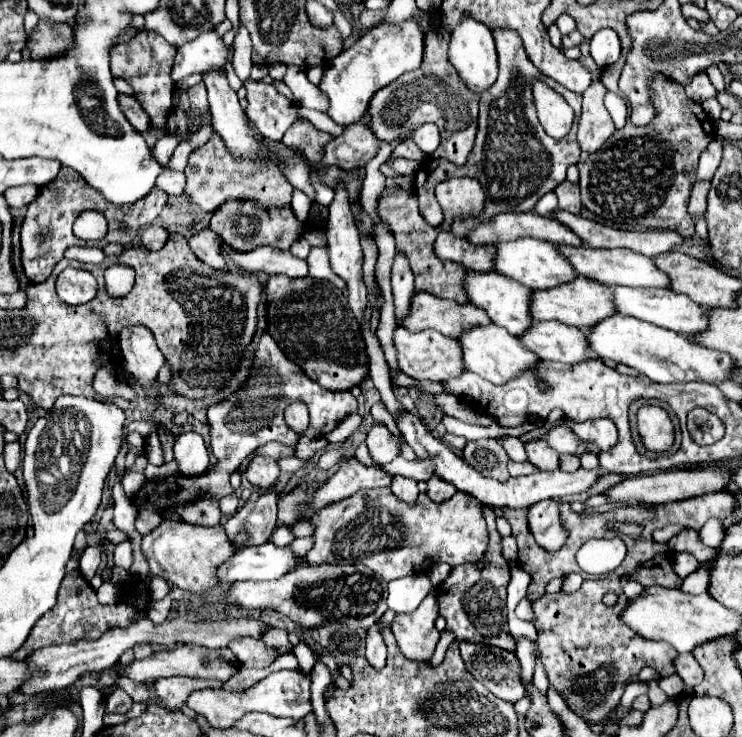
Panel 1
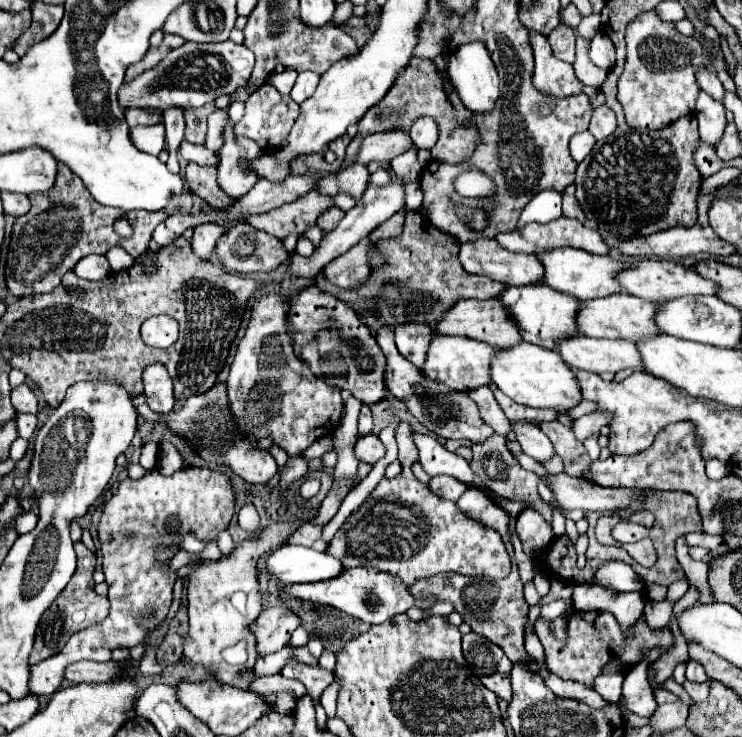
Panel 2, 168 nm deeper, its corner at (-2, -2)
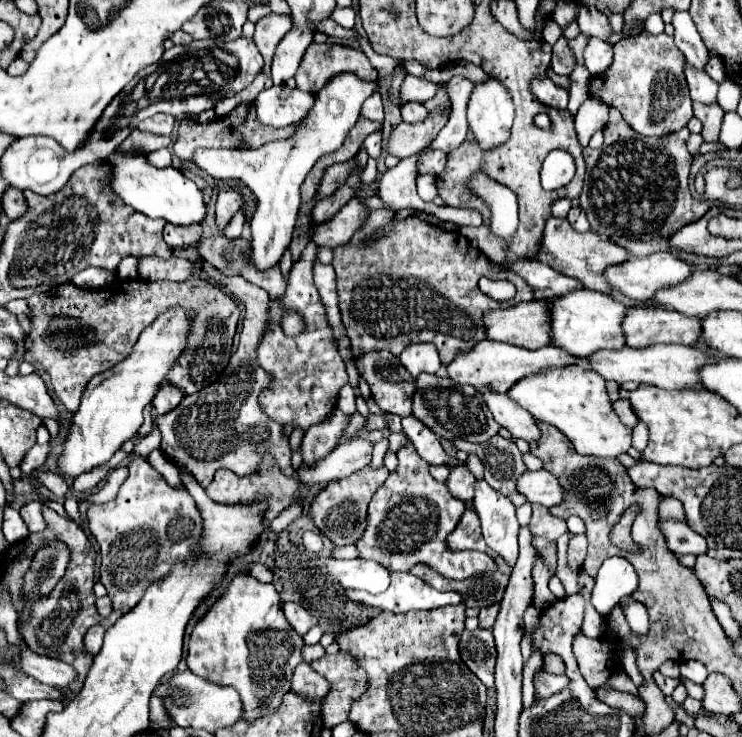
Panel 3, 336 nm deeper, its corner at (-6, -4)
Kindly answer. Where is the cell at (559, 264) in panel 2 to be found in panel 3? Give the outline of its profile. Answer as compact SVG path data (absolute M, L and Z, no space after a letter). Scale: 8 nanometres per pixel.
M655 252L651 256L645 256L645 258L637 258L637 256L631 256L625 264L619 264L619 266L611 266L607 268L605 272L605 278L609 280L609 284L617 290L621 290L625 296L629 298L635 298L635 300L649 300L655 290L659 288L671 288L683 280L687 280L687 276L691 276L691 272L699 270L697 266L691 266L683 260L679 260L673 252Z

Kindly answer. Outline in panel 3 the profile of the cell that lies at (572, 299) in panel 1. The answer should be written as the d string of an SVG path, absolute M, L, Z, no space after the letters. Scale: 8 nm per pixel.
M629 308L623 332L631 348L647 348L651 344L693 346L699 340L699 320L665 308Z

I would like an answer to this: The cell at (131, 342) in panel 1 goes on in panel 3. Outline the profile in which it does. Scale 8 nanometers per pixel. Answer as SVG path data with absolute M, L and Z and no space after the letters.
M163 384L159 394L153 400L153 408L157 410L157 414L167 414L171 412L175 406L179 406L179 402L183 400L183 392L171 384Z

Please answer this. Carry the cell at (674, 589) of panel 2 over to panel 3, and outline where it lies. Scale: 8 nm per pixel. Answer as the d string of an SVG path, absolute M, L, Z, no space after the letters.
M607 684L605 686L599 686L595 690L595 696L599 702L605 702L613 708L619 708L619 710L625 710L627 714L631 716L637 716L645 710L645 702L633 694L627 694L627 692L619 692L615 688L609 688Z

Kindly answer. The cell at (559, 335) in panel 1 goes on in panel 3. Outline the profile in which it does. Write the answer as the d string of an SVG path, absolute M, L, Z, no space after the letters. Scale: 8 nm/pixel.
M655 344L649 348L621 348L621 350L599 350L591 360L591 368L601 374L605 380L615 380L623 384L627 380L637 384L655 384L663 390L679 390L679 388L703 388L699 384L699 368L717 360L715 354L705 354L693 346L679 344Z

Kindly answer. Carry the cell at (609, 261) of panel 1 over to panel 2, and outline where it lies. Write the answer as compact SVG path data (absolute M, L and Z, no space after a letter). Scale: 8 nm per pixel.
M635 260L635 266L631 270L623 270L619 274L619 284L623 284L623 290L631 296L639 296L649 302L661 302L669 298L681 298L689 294L715 294L717 286L705 278L701 278L695 270L685 268L683 264L665 262L665 260Z

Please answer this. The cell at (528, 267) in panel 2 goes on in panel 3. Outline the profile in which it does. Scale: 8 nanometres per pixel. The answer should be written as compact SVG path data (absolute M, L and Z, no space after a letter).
M519 260L519 262L511 264L509 270L517 272L535 290L537 300L565 296L565 292L583 288L583 284L579 280L559 274L553 268L549 268L547 264L541 264L535 260Z

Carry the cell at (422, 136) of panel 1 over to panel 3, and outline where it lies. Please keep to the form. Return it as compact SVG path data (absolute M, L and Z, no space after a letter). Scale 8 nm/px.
M409 102L401 108L401 116L405 122L421 122L427 118L427 108L423 108L423 104L419 102Z

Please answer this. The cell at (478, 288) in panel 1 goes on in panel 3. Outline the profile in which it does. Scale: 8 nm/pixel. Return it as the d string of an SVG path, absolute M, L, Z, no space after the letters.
M573 290L561 298L553 298L551 300L551 338L553 338L551 344L559 346L579 358L591 356L597 350L619 350L625 346L625 336L623 336L623 328L621 328L625 312L627 312L627 308L623 308L623 304L613 300L609 294L601 294L595 290Z

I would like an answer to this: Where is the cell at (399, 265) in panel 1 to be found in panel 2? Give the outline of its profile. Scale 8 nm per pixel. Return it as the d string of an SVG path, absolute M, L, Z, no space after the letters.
M407 322L407 326L395 328L395 344L397 344L399 352L415 366L423 364L431 338L433 338L431 328L423 326L423 324Z

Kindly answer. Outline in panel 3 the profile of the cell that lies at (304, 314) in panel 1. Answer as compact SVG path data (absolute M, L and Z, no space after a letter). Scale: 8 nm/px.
M369 352L355 360L359 372L369 382L379 408L403 418L411 414L415 378L403 368L403 364L397 362L399 358L391 352Z

